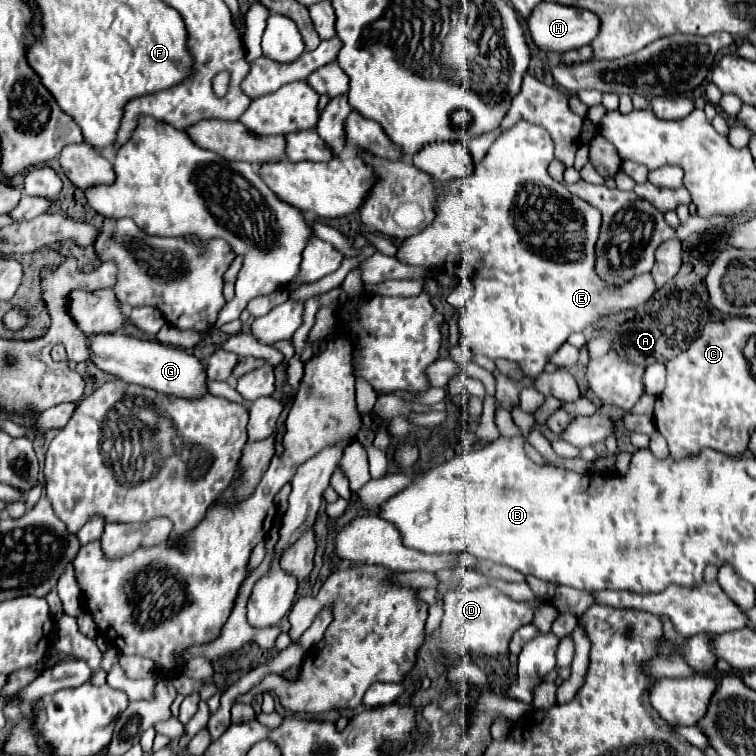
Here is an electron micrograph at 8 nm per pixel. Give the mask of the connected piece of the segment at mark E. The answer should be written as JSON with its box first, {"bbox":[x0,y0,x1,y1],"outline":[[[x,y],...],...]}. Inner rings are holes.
{"bbox":[397,122,657,378],"outline":[[[517,122],[511,130],[503,132],[495,144],[489,148],[487,156],[475,164],[475,172],[473,176],[465,178],[465,180],[453,180],[453,182],[447,182],[447,184],[441,184],[445,188],[445,194],[439,198],[437,202],[437,216],[435,216],[435,222],[431,226],[427,226],[423,232],[419,232],[417,236],[405,240],[397,252],[397,258],[405,264],[413,264],[413,266],[425,266],[425,268],[439,268],[439,270],[445,270],[445,266],[449,266],[449,262],[463,262],[465,266],[471,266],[475,270],[475,276],[479,278],[479,282],[483,284],[473,284],[473,296],[471,300],[465,304],[465,310],[463,314],[459,316],[459,346],[465,348],[465,350],[471,350],[473,354],[483,354],[491,360],[509,360],[509,362],[515,362],[521,370],[523,370],[523,376],[525,378],[533,378],[537,374],[543,372],[545,364],[549,362],[551,354],[571,336],[571,332],[583,332],[587,326],[607,318],[607,316],[613,316],[613,314],[623,314],[627,310],[633,310],[637,306],[643,306],[657,290],[651,274],[639,274],[635,276],[631,282],[625,282],[623,286],[611,286],[607,282],[603,282],[597,274],[595,274],[595,242],[599,238],[599,226],[601,226],[601,214],[597,208],[593,208],[589,202],[581,200],[581,198],[575,198],[573,194],[569,194],[567,186],[563,182],[557,182],[549,176],[547,172],[547,166],[551,164],[553,160],[553,142],[551,142],[551,136],[547,134],[547,130],[543,130],[541,126],[535,126],[531,122]]]}

